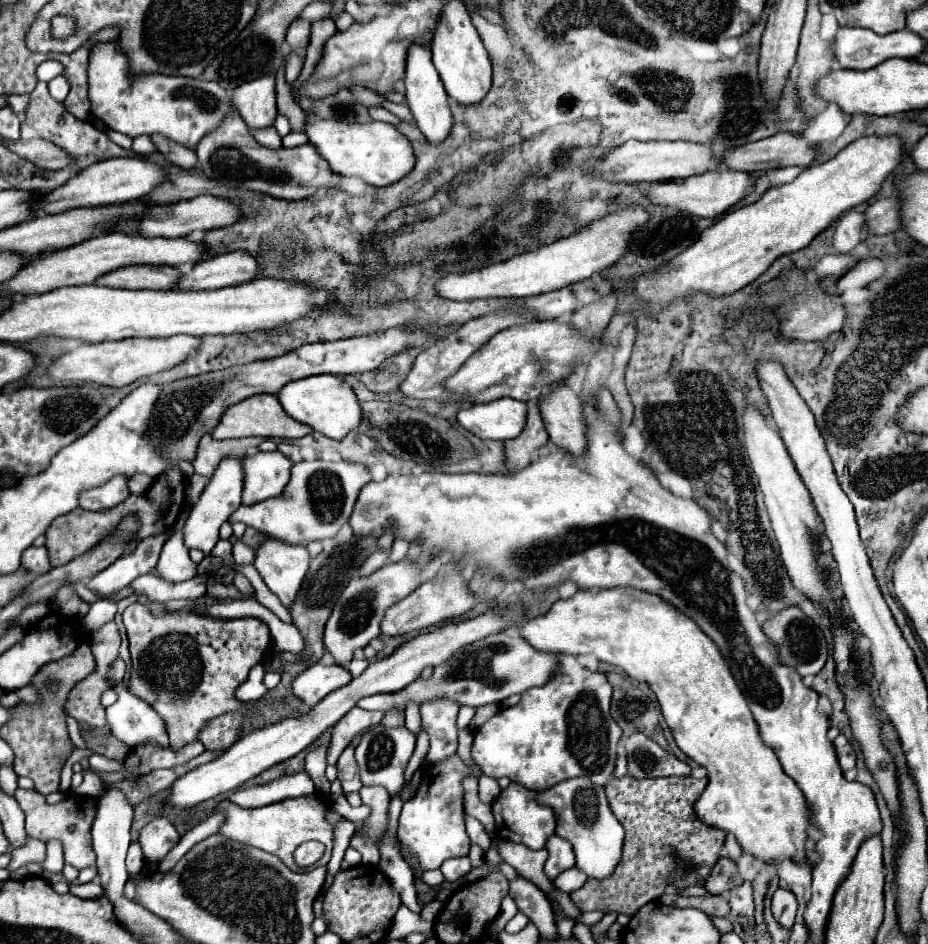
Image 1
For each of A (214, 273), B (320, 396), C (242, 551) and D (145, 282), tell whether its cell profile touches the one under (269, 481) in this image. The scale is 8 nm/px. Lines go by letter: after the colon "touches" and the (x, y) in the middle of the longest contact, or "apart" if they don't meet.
A: apart
B: apart
C: apart
D: apart

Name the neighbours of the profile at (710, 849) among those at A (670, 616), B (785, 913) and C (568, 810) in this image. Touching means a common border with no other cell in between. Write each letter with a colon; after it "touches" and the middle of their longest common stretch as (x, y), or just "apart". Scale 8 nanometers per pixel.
A: touches (697, 815)
B: apart
C: touches (623, 837)

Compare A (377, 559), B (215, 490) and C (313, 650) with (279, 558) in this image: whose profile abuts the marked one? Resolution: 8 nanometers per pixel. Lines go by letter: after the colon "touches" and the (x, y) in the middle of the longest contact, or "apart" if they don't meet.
A: apart
B: apart
C: touches (299, 589)

